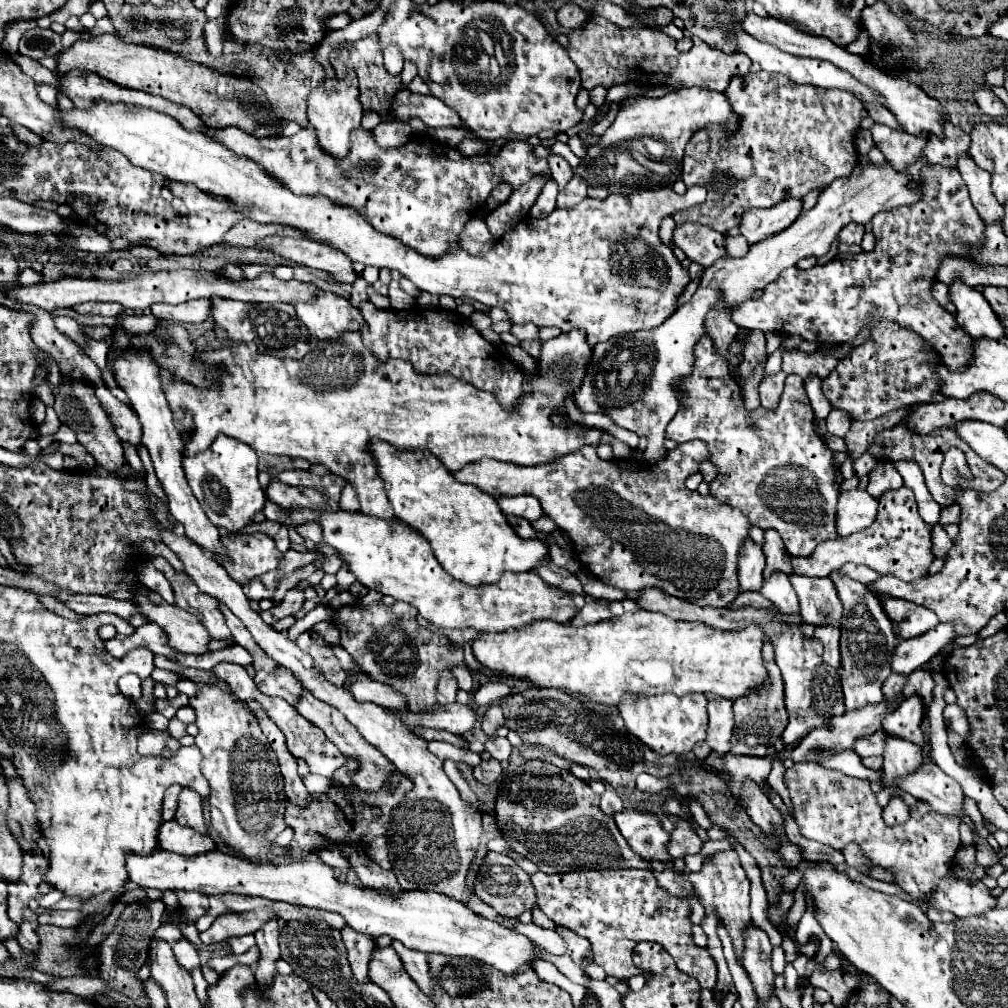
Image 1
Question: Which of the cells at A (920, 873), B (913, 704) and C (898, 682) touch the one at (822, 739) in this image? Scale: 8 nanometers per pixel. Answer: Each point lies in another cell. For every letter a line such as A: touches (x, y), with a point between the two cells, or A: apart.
A: touches (804, 761)
B: touches (888, 712)
C: touches (893, 699)

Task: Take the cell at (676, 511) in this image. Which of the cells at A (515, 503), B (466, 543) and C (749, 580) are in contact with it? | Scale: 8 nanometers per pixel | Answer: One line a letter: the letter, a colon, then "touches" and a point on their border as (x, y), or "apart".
A: touches (523, 495)
B: touches (473, 486)
C: touches (737, 562)

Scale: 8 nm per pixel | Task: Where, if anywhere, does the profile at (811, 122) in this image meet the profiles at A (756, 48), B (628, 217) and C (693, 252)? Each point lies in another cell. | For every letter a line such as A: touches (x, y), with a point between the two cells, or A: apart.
A: touches (813, 84)
B: touches (695, 204)
C: touches (702, 225)

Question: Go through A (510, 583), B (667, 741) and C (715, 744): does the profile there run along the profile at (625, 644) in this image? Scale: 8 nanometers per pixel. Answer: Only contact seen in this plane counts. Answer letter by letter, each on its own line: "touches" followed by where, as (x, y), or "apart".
A: touches (546, 619)
B: touches (660, 694)
C: touches (721, 697)

